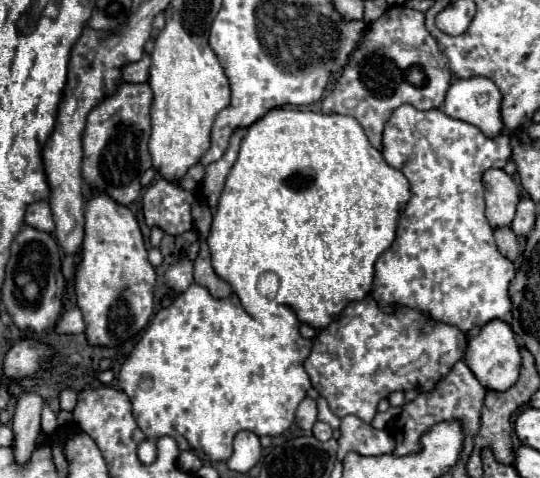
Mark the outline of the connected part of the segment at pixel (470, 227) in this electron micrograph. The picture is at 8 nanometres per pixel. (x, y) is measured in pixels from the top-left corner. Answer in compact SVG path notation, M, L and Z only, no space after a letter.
M401 105L399 109L393 111L393 115L389 117L387 125L385 125L385 131L383 131L383 157L385 161L399 169L407 179L409 179L409 187L411 187L411 199L407 201L401 217L399 217L399 225L397 225L397 237L393 241L393 245L389 247L389 251L385 251L377 265L375 265L375 281L373 281L373 299L377 299L377 303L381 303L381 309L383 311L395 311L395 307L409 307L409 309L415 309L423 315L429 315L433 321L441 321L441 323L447 323L447 325L453 325L461 331L469 331L473 327L483 327L487 321L493 321L493 319L503 319L505 313L511 311L511 299L509 299L509 285L515 277L515 267L509 259L505 259L499 251L497 251L497 245L495 245L495 239L493 239L493 229L489 225L489 221L485 219L485 199L483 199L483 183L481 183L481 177L487 169L491 167L505 167L505 163L509 161L511 157L511 147L509 147L509 133L501 133L499 137L487 137L483 135L475 125L469 125L465 121L457 121L457 119L451 119L447 117L441 109L431 109L431 111L417 111L413 105Z

